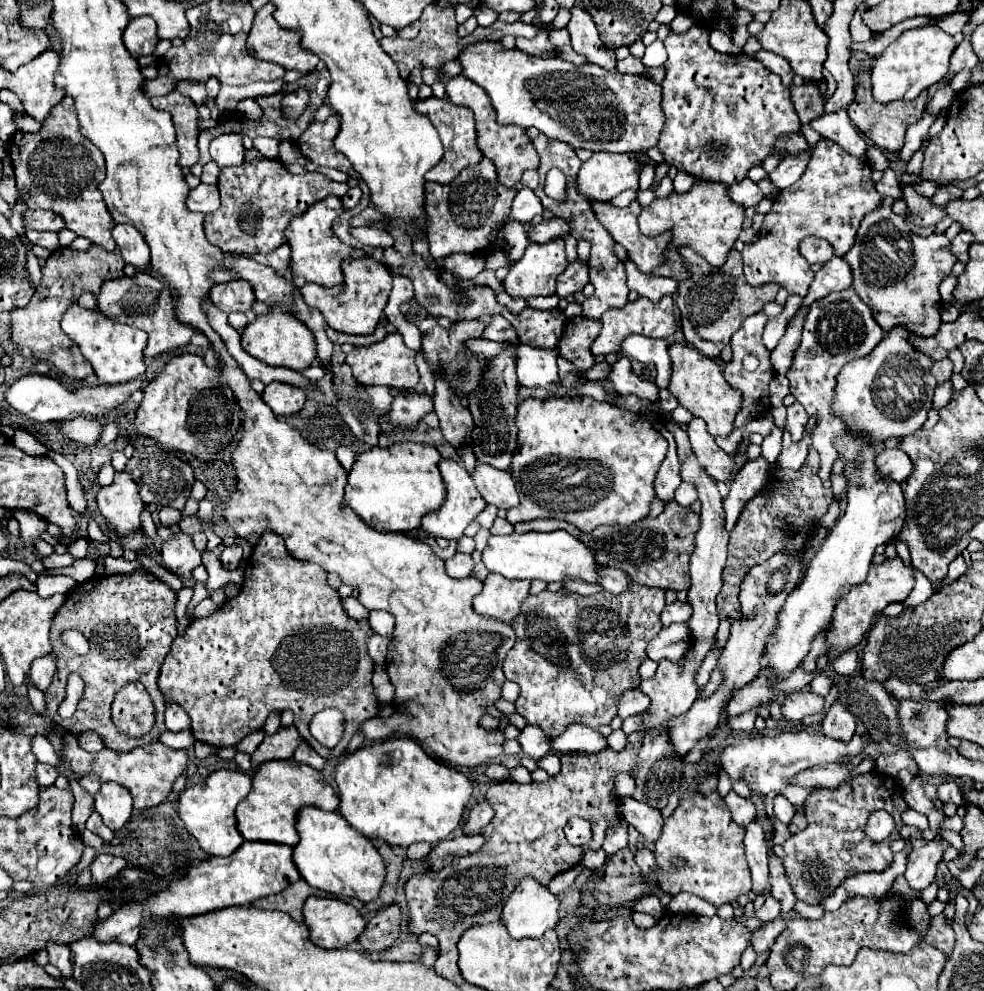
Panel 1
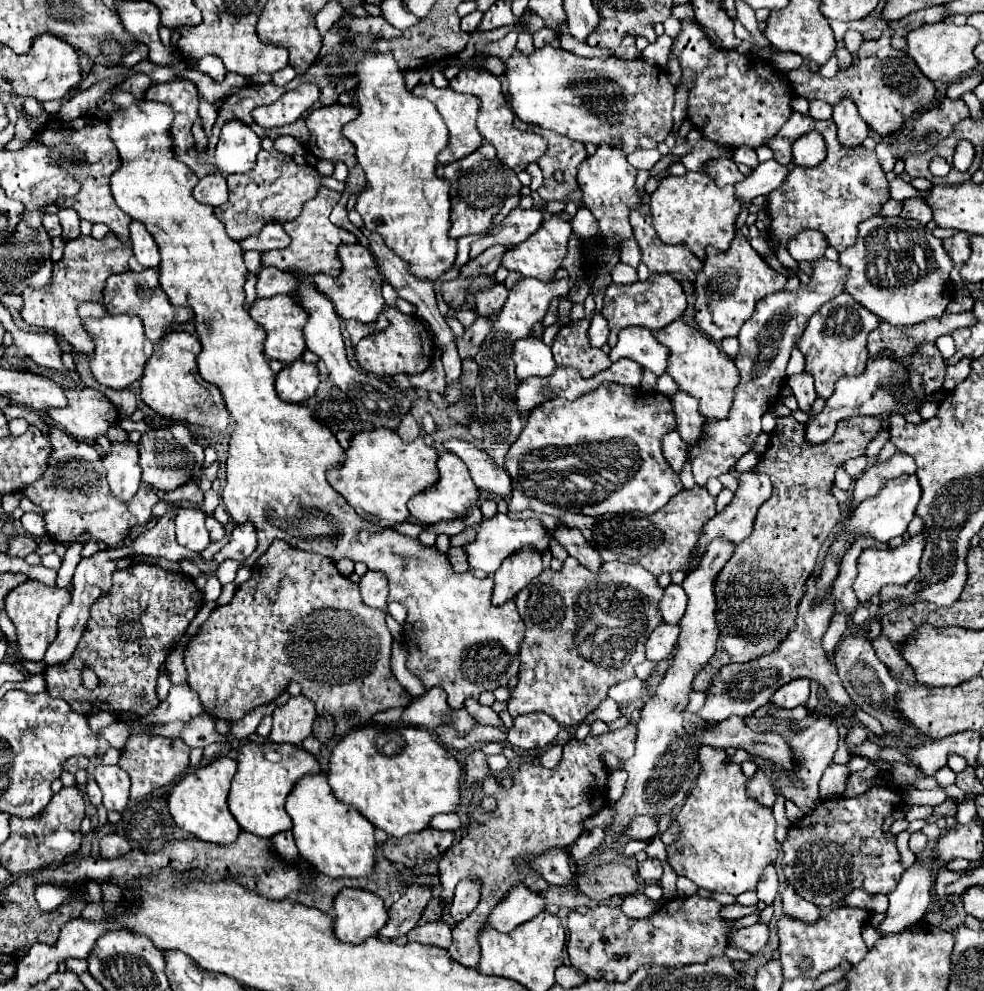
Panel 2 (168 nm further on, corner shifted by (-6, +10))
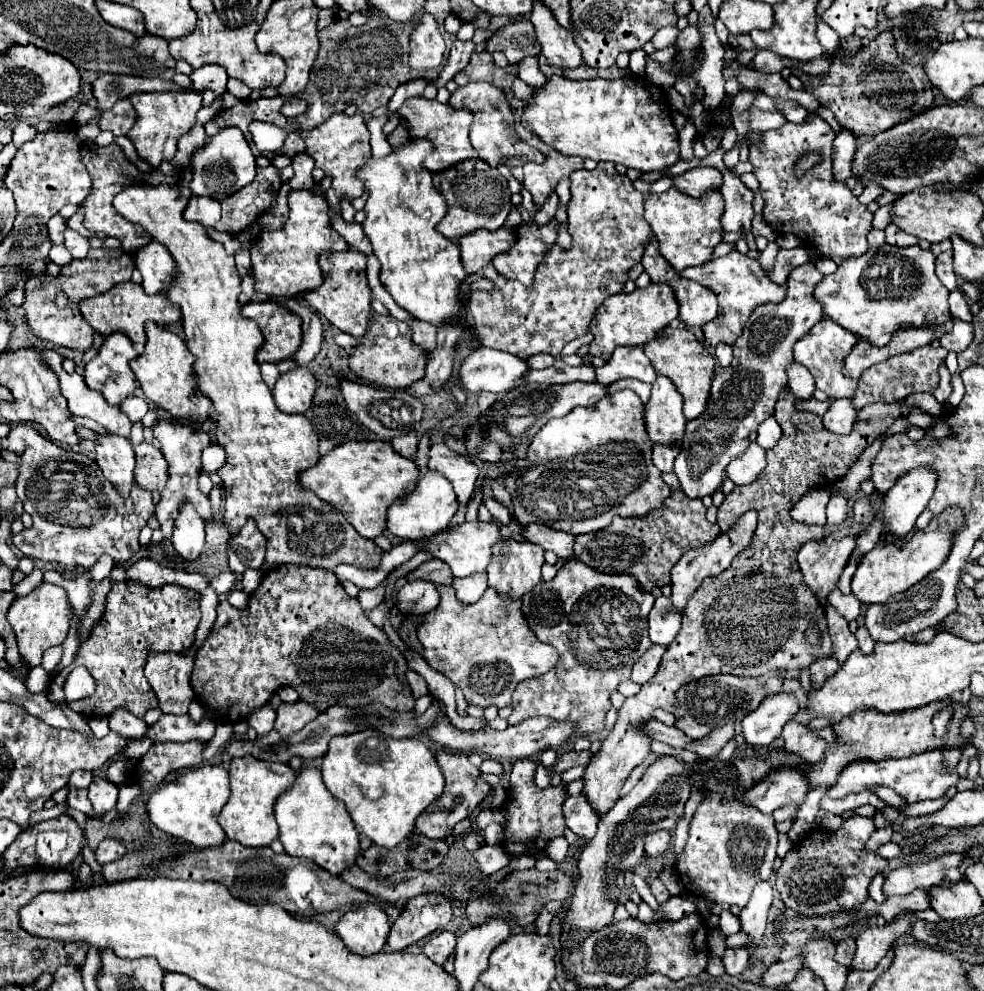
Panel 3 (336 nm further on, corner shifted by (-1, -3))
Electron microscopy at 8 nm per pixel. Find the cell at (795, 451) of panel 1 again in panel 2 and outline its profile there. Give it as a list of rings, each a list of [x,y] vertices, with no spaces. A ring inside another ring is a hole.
[[[892,356],[868,360],[864,374],[846,376],[836,382],[834,394],[826,400],[824,410],[806,424],[806,438],[810,444],[826,442],[826,438],[830,438],[830,434],[834,434],[836,424],[840,420],[846,420],[852,416],[878,416],[878,418],[888,420],[888,412],[892,412],[892,414],[914,412],[920,408],[924,396],[926,394],[922,390],[920,374],[908,372],[902,364],[894,362]]]

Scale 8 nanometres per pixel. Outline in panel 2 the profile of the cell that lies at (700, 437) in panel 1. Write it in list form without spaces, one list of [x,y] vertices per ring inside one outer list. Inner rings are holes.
[[[678,390],[672,398],[672,412],[676,416],[676,432],[680,434],[680,438],[688,444],[696,442],[702,434],[704,422],[706,418],[698,412],[698,400],[692,398],[690,394]]]

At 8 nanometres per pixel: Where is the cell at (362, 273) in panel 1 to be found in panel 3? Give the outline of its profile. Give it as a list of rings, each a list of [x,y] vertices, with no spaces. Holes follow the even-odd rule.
[[[343,251],[343,253],[321,253],[319,265],[323,271],[323,285],[315,291],[307,291],[303,299],[321,315],[329,319],[331,325],[337,329],[353,335],[353,337],[363,337],[369,327],[369,317],[371,317],[371,287],[367,285],[367,257],[361,255],[359,251]]]

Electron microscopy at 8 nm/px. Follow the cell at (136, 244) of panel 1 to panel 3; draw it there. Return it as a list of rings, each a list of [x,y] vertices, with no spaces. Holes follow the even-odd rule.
[[[149,241],[135,253],[135,265],[143,275],[143,289],[153,295],[165,291],[175,273],[175,263],[169,251],[157,241]]]

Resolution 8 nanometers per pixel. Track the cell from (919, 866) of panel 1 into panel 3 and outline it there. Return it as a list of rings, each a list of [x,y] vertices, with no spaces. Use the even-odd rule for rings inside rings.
[[[901,913],[891,923],[875,925],[857,935],[857,951],[853,957],[853,969],[875,969],[877,963],[887,955],[889,947],[893,949],[895,941],[909,933],[915,917],[913,913]]]

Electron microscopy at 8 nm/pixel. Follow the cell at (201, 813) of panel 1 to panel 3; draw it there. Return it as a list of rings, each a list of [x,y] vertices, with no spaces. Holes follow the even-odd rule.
[[[203,765],[155,791],[149,797],[147,813],[149,819],[169,837],[175,837],[183,843],[191,843],[197,849],[219,847],[225,843],[227,835],[221,829],[217,817],[227,799],[229,799],[229,773],[219,765]]]

